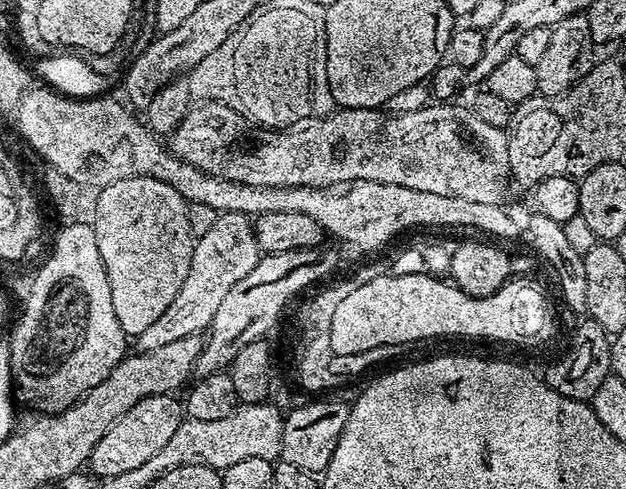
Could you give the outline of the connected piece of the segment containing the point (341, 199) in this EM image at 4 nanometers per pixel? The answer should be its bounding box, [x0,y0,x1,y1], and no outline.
[16,85,493,251]

